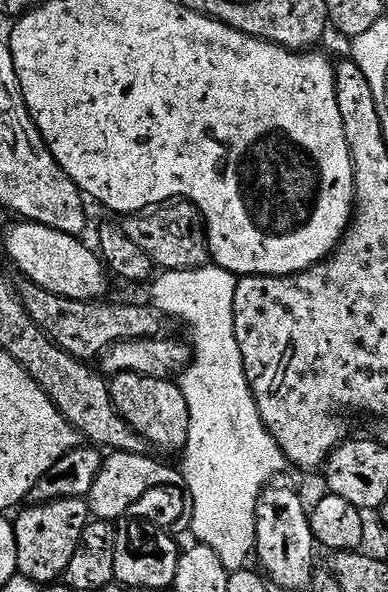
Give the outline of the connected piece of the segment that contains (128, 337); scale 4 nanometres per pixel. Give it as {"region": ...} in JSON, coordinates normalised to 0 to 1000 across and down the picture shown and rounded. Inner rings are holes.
{"region":[[[64,481],[57,508],[72,532],[93,542],[129,566],[137,578],[147,578],[165,591],[178,591],[198,605],[237,608],[284,584],[309,576],[369,576],[410,573],[425,561],[425,539],[405,525],[374,517],[294,517],[276,530],[268,524],[245,524],[245,515],[227,514],[219,524],[204,524],[193,508],[160,503],[103,488],[101,483]]]}

